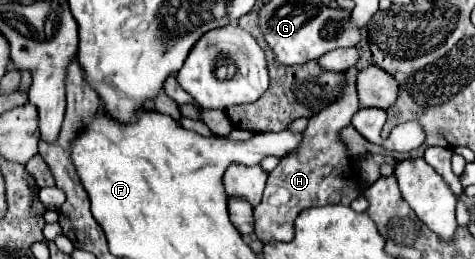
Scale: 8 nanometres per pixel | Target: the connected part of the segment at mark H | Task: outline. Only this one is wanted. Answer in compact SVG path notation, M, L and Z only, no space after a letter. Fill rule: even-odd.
M357 66L343 72L345 84L337 100L309 120L309 126L303 132L301 148L295 154L281 158L279 166L273 172L269 172L263 200L253 212L255 234L261 242L293 240L293 222L299 216L299 212L303 212L305 208L327 206L327 204L351 204L359 196L357 180L347 176L350 171L350 157L347 156L347 149L339 137L341 129L350 124L351 118L359 110L355 76L357 76Z

